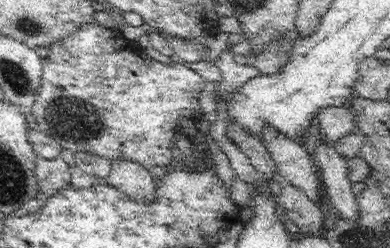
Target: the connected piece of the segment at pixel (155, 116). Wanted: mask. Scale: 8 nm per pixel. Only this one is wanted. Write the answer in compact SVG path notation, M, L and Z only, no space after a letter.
M86 24L82 30L61 45L49 51L49 57L42 59L44 67L41 78L41 90L31 109L36 120L37 130L45 131L61 144L74 150L96 152L110 158L117 155L129 155L148 169L152 166L169 167L174 158L171 154L173 134L178 130L179 116L191 118L191 110L199 110L199 92L204 88L204 78L189 68L178 64L165 65L141 52L135 42L125 42L117 32L109 32Z

